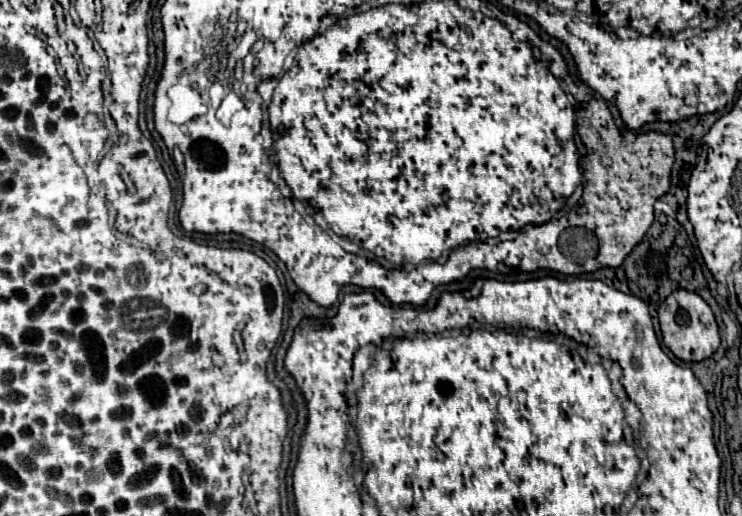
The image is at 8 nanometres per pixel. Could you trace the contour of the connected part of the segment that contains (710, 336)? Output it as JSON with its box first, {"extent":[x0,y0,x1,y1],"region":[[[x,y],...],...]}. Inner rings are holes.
{"extent":[660,290,720,362],"region":[[[688,290],[672,292],[660,306],[660,328],[664,344],[672,350],[672,354],[684,362],[700,362],[706,360],[720,346],[720,328],[716,318],[702,296]]]}

